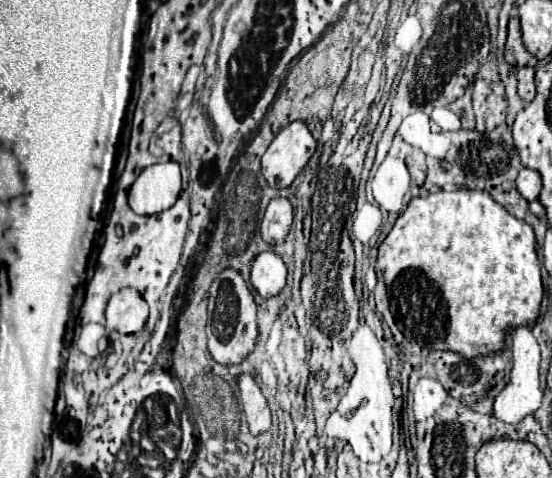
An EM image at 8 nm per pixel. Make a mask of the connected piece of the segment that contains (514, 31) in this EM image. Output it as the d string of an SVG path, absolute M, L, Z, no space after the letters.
M519 17L509 19L509 33L505 43L505 61L513 67L525 67L529 63L529 51L521 43L521 25Z

